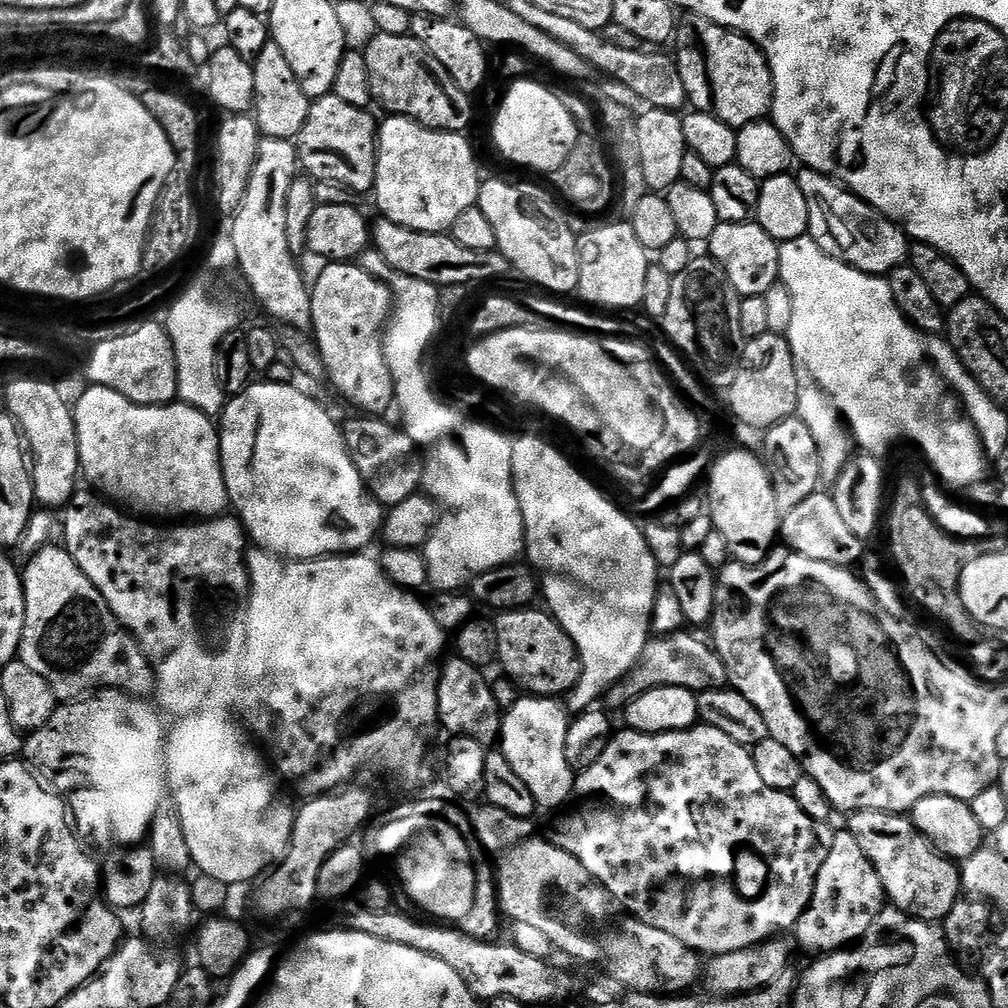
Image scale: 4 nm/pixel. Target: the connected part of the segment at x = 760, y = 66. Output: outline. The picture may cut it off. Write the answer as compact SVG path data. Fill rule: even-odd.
M690 12L677 19L675 44L674 59L678 74L682 74L684 95L693 109L710 112L737 130L752 120L769 115L772 71L764 51L750 37Z

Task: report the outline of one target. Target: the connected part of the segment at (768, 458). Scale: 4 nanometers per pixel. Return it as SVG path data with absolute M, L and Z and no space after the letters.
M793 414L782 418L774 426L763 429L764 452L762 459L768 469L768 477L774 488L774 498L780 509L787 510L798 506L802 498L814 494L821 487L820 459L818 458L818 442L814 442L814 434L810 434L810 426Z

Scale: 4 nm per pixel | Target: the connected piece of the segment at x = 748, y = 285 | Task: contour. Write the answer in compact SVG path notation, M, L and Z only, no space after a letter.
M721 222L717 224L712 236L706 242L711 259L720 265L720 269L728 275L732 289L741 297L763 296L766 290L770 290L772 284L780 280L780 244L762 230L762 226L755 222Z

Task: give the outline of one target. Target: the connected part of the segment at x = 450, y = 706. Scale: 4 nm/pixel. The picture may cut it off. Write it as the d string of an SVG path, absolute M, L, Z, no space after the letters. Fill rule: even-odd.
M453 655L452 660L445 659L440 669L440 681L438 682L438 724L442 729L448 731L449 737L465 736L477 740L485 746L492 746L500 739L500 721L502 719L502 709L492 694L491 683L486 679L485 673L476 668L470 662L466 662L462 657Z

